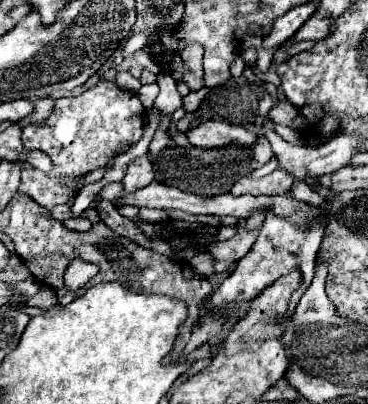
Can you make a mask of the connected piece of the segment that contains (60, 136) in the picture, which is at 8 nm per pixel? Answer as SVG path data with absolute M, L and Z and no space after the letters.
M103 81L79 97L59 99L43 125L27 125L21 135L23 147L47 153L53 169L39 173L39 169L23 163L19 191L47 209L69 203L79 193L79 177L105 167L125 145L135 145L143 137L143 125L145 107L137 93L123 91L113 81Z

